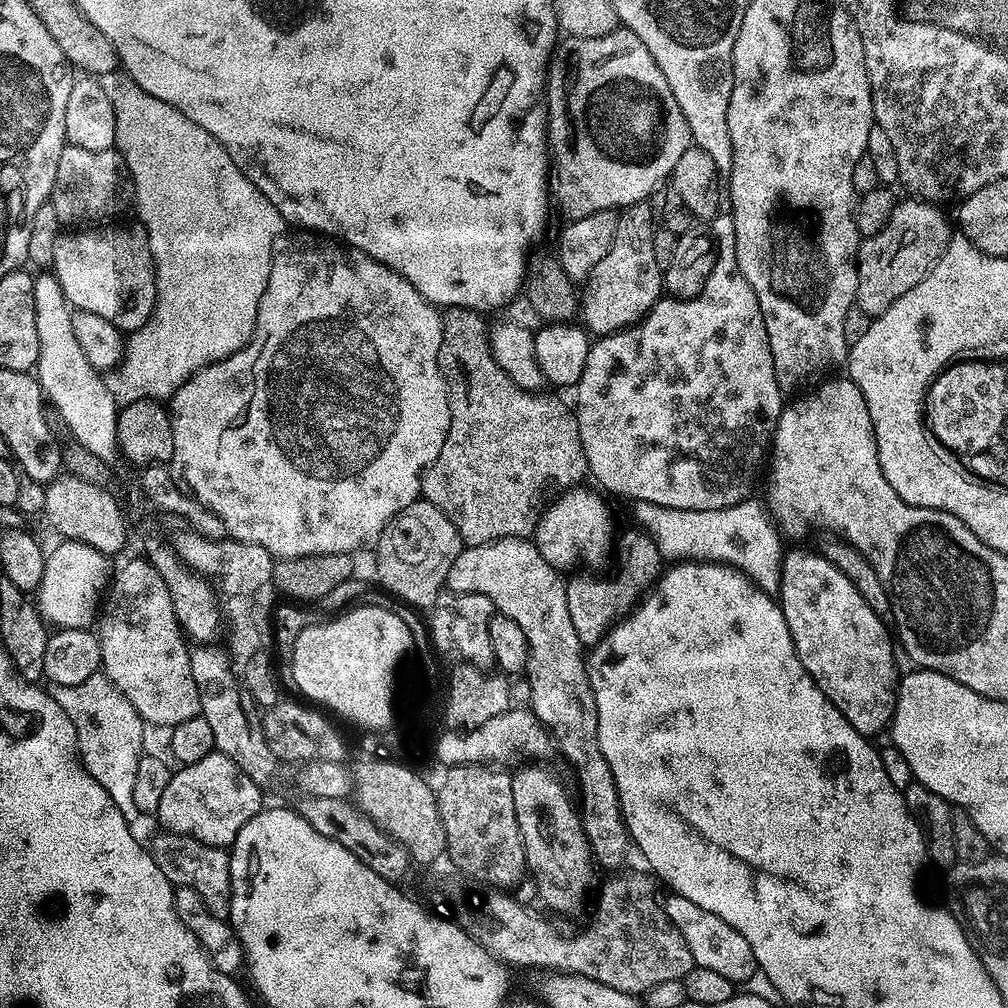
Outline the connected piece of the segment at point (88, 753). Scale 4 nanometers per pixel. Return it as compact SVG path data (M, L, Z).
M103 671L86 678L86 682L78 682L78 686L51 685L50 691L54 702L66 710L66 718L74 722L76 746L84 769L110 794L114 806L122 810L122 818L126 818L133 829L140 830L146 816L134 806L134 774L138 774L138 762L145 751L146 725L138 710L134 710Z

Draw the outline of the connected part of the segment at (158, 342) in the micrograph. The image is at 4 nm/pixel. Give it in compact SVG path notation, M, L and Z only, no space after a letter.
M123 70L111 72L108 76L103 77L102 83L106 94L110 94L110 102L114 106L116 118L115 149L122 154L122 158L128 164L128 169L132 175L134 190L136 191L134 212L140 215L137 216L139 223L143 224L144 229L148 231L148 241L156 267L154 310L147 322L127 337L124 346L124 359L107 373L106 379L110 394L116 399L117 405L123 406L139 400L164 402L173 396L195 372L201 372L204 368L209 368L210 365L225 360L228 356L233 356L234 353L242 350L248 344L258 318L258 302L262 298L262 294L266 290L266 282L270 278L272 245L285 231L286 222L280 211L274 206L274 202L270 202L270 198L266 198L266 194L262 194L262 190L258 190L258 186L254 186L254 182L250 182L250 178L246 178L246 174L242 174L242 170L238 170L238 166L234 166L234 158L230 158L230 154L226 154L224 147L213 136L206 134L206 130L202 130L202 126L190 122L190 118L186 118L186 114L182 114L182 110L162 102L162 98L154 98L154 94L146 94L146 90L142 90L142 86L138 86L138 82L131 80L127 72Z

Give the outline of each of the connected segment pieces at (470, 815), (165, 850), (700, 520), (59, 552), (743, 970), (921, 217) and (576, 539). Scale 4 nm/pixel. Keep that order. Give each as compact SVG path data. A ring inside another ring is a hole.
M458 764L447 769L448 772L444 776L444 781L441 782L440 788L435 789L436 805L438 806L438 814L442 818L442 830L446 830L446 856L447 859L452 859L457 869L463 872L469 880L480 886L491 886L501 890L512 890L512 887L519 882L520 879L525 879L526 865L524 862L524 847L522 846L522 834L518 830L518 818L514 814L514 794L512 793L512 776L507 771L501 770L496 766L485 766L484 764Z
M160 835L164 836L156 836L152 844L150 843L154 862L158 862L158 870L162 870L162 874L166 874L166 878L176 888L189 888L200 895L202 902L206 902L206 910L210 910L214 918L228 920L232 901L228 852L223 848L198 842L189 836Z
M745 498L741 504L726 506L722 510L674 510L637 500L631 508L640 519L639 525L650 533L652 541L658 546L660 555L665 561L727 564L729 568L736 568L742 575L749 576L763 592L779 593L780 571L784 565L786 548L780 545L781 533L770 519L763 503L755 504L752 498Z
M61 539L60 545L53 552L47 553L42 570L40 587L34 593L34 603L49 625L61 628L88 628L97 619L98 609L102 604L102 597L110 583L109 557L103 556L98 550L86 546L77 540Z
M668 894L662 900L664 912L670 918L670 922L682 934L686 946L690 946L690 954L695 967L715 970L722 974L722 978L730 978L733 985L743 985L753 974L756 973L756 959L754 950L750 950L750 942L730 926L730 922L722 922L718 914L710 914L710 910L702 910L702 906L697 906L695 902L690 902L690 898L682 898L675 894Z
M901 199L886 226L882 226L878 234L861 239L860 249L856 251L858 290L855 307L871 318L878 317L890 310L906 290L918 286L918 282L926 278L954 235L950 220L948 225L947 218L940 212L943 211L927 200Z
M585 486L568 489L556 497L544 509L540 521L536 523L534 543L536 549L558 570L572 568L575 564L589 564L596 568L608 556L608 547L613 547L612 516L608 513L608 504L599 491L591 492Z

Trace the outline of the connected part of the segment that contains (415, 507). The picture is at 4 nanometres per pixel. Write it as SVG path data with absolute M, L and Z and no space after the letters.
M415 500L413 504L406 506L406 510L396 513L376 541L376 576L386 591L397 596L397 601L410 604L417 610L431 609L445 587L450 566L454 566L454 558L458 558L461 547L462 541L454 522L450 522L450 518L446 518L446 514L442 514L442 510L438 510L438 506L434 506L429 500Z

